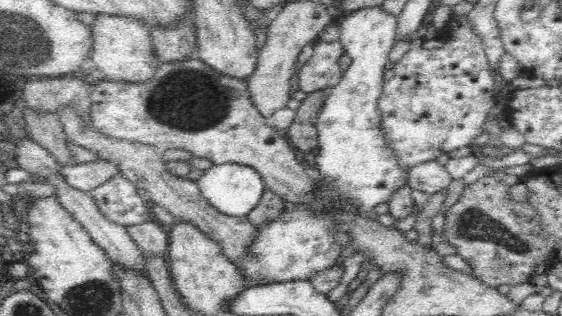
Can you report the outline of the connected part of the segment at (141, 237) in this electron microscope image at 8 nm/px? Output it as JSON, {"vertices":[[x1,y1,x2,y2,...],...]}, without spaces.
{"vertices":[[150,220,129,226,127,231,146,259,167,252,167,229,160,222]]}

